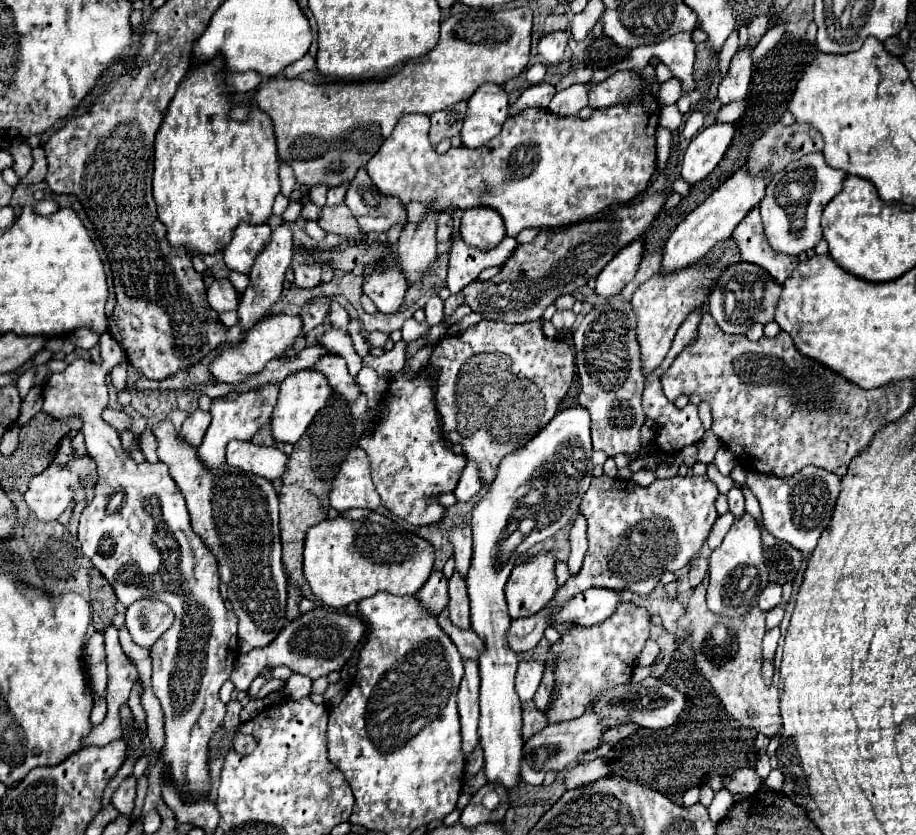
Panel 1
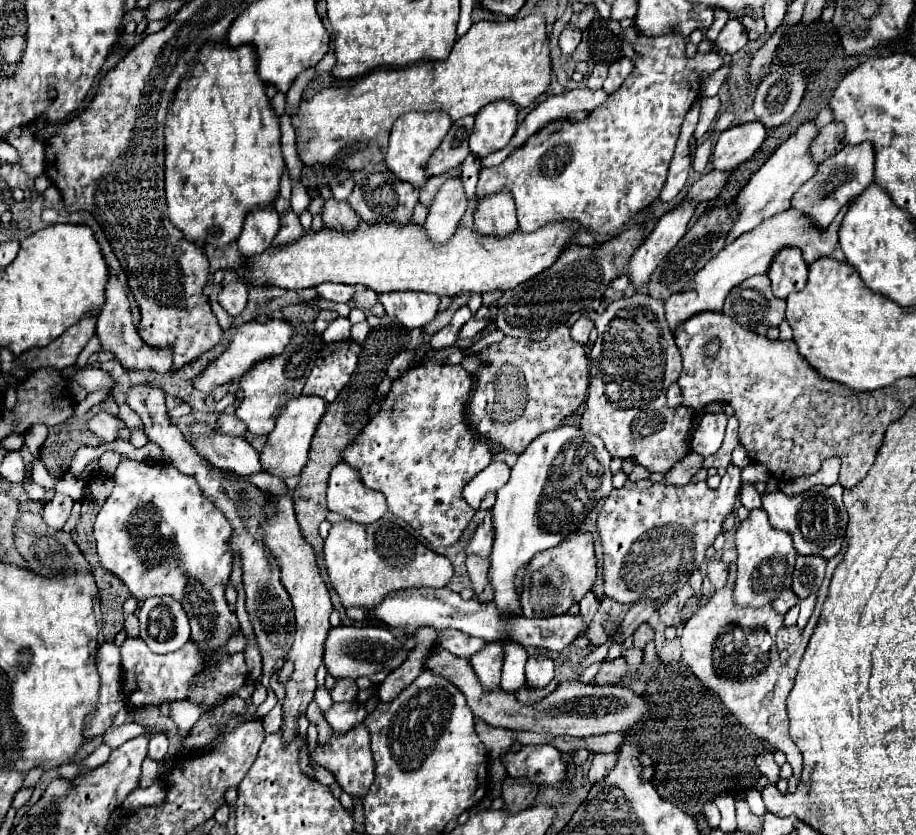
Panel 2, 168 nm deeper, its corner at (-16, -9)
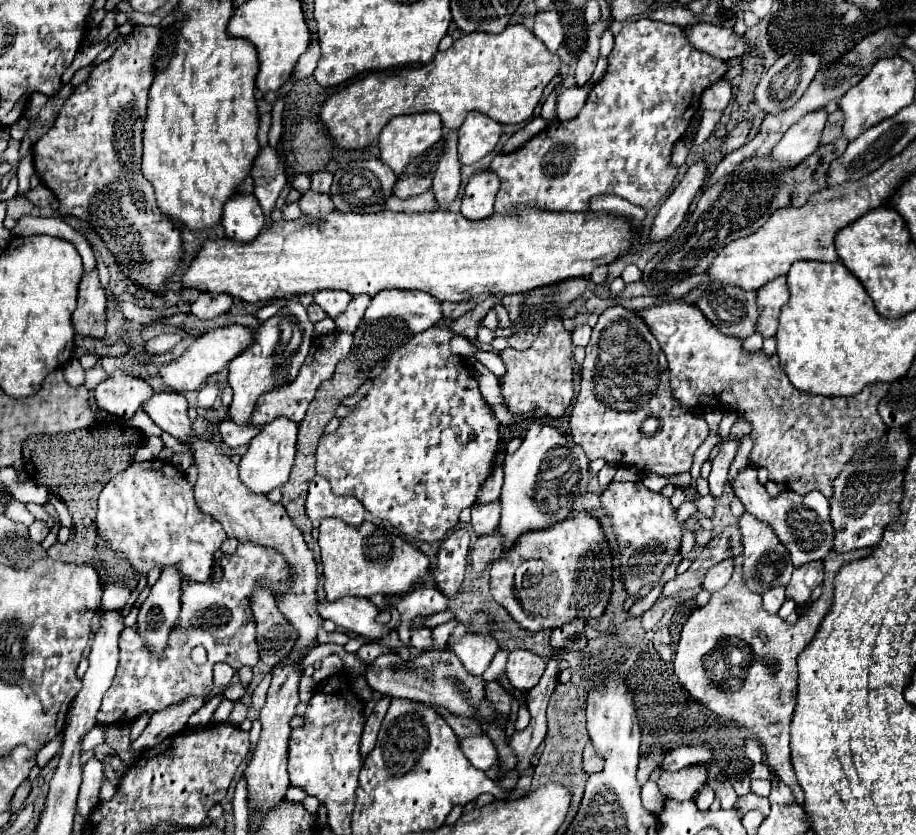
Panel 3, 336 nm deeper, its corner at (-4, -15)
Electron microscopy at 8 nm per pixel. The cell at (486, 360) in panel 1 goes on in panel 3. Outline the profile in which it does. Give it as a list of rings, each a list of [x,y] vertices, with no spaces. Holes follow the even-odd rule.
[[[550,318],[542,326],[538,338],[528,350],[506,348],[502,360],[508,368],[502,380],[502,394],[512,414],[526,414],[530,410],[544,410],[550,418],[558,418],[566,412],[574,396],[572,384],[572,340],[570,332],[562,326],[560,318]]]

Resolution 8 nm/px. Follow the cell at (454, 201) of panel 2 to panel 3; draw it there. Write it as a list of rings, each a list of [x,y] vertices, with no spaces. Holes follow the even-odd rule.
[[[448,130],[444,134],[446,148],[440,158],[440,164],[434,176],[434,186],[432,186],[438,200],[438,206],[436,206],[438,210],[448,208],[460,190],[460,160],[456,154],[456,140],[458,140],[458,132]]]

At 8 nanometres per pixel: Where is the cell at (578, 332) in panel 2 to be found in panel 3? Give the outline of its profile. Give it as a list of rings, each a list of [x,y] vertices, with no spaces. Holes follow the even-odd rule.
[[[588,324],[578,326],[578,328],[572,332],[572,342],[574,342],[574,346],[586,346],[588,340],[590,340],[590,332],[592,332],[592,328],[590,328]]]

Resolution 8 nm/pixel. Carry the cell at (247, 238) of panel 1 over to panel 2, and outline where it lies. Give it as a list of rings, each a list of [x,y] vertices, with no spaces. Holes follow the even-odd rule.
[[[256,210],[256,214],[248,214],[244,220],[244,230],[236,240],[238,250],[244,258],[252,258],[254,254],[262,254],[270,248],[274,236],[280,230],[280,218],[276,210]]]

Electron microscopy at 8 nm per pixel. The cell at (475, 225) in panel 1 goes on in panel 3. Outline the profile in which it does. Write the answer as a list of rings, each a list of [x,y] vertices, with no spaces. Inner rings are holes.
[[[480,170],[470,176],[464,198],[462,198],[462,214],[470,220],[482,220],[494,214],[494,198],[500,188],[498,176],[488,170]]]

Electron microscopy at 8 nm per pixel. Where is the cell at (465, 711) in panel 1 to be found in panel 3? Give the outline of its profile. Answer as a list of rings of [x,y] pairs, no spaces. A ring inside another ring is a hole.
[[[472,634],[462,636],[462,640],[452,642],[450,650],[462,660],[462,664],[468,668],[468,672],[482,676],[482,672],[490,666],[498,642],[492,634]]]

